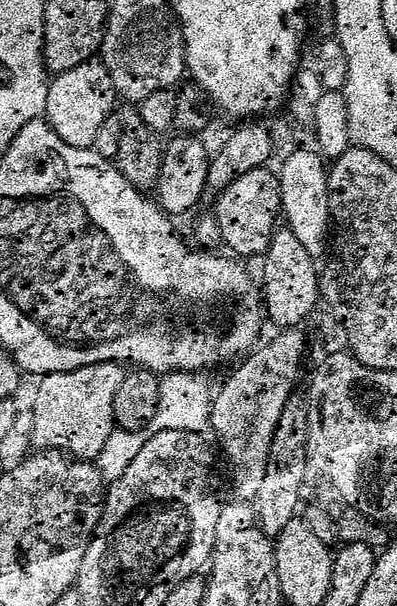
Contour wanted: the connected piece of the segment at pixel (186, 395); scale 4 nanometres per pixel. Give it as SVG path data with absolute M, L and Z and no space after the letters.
M171 371L160 377L157 412L146 427L139 430L112 430L109 440L96 459L96 466L104 483L110 484L120 478L121 473L128 468L130 461L141 452L141 447L148 440L149 434L171 431L197 431L204 433L210 425L212 391L199 378L196 373L190 371Z

